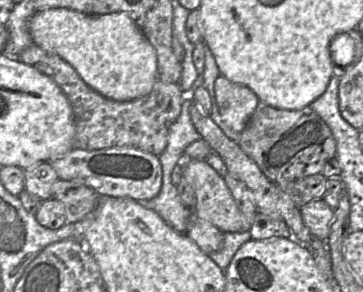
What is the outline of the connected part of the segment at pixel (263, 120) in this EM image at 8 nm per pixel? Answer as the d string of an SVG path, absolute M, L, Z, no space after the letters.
M259 101L238 142L264 175L282 190L306 176L321 173L324 165L336 156L336 141L323 119L310 107L301 110L278 109Z

